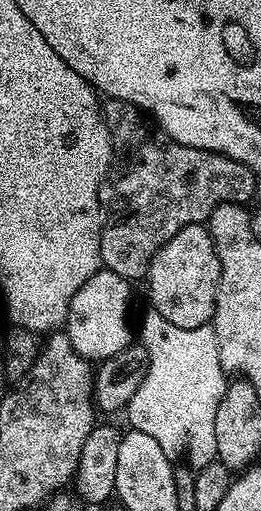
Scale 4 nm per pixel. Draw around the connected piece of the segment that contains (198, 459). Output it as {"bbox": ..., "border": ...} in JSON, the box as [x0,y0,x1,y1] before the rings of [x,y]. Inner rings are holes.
{"bbox":[125,309,229,469],"border":[[[151,309],[137,335],[148,351],[148,371],[125,408],[128,424],[149,433],[172,461],[178,460],[178,455],[187,455],[186,462],[195,469],[216,462],[217,433],[213,433],[213,425],[229,375],[221,365],[214,326],[180,329]]]}

